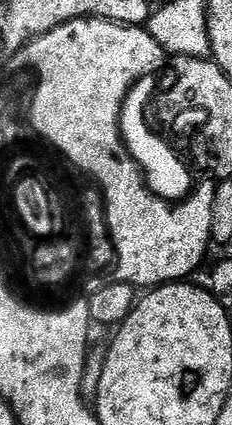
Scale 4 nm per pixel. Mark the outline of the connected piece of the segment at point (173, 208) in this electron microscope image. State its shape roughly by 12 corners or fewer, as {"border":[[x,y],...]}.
{"border":[[77,18],[39,38],[32,117],[102,178],[121,278],[189,279],[215,183],[156,197],[120,129],[168,61],[143,27]]}

